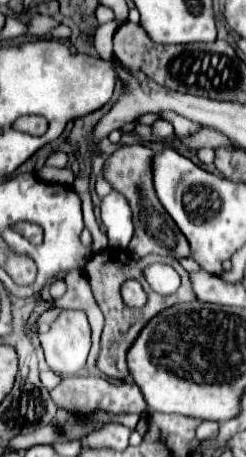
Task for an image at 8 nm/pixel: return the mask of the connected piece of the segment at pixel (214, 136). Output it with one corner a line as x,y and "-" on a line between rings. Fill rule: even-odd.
205,127
205,129
199,131
197,135
187,137
187,139
183,139
183,141
185,141
189,147
193,147
193,149
199,149
201,145
207,145
207,147
215,149
215,147
219,147
219,145
229,143
229,139
227,139
223,133
219,133
219,131
215,131
215,129
209,129
209,127

